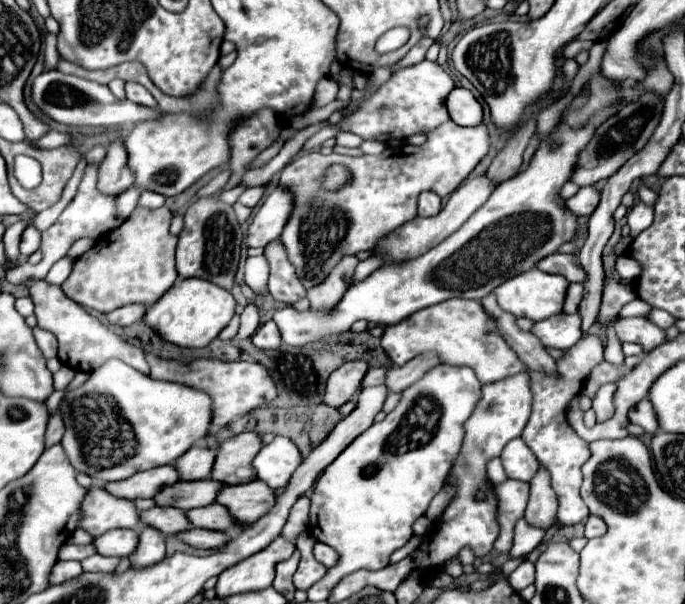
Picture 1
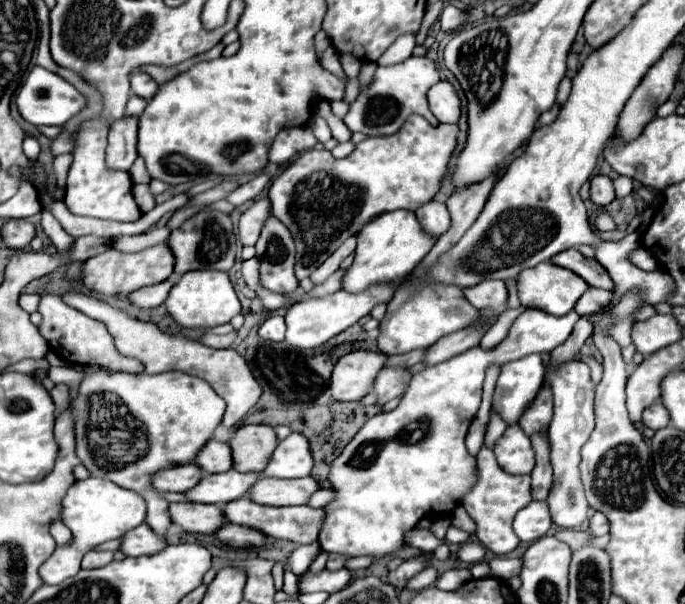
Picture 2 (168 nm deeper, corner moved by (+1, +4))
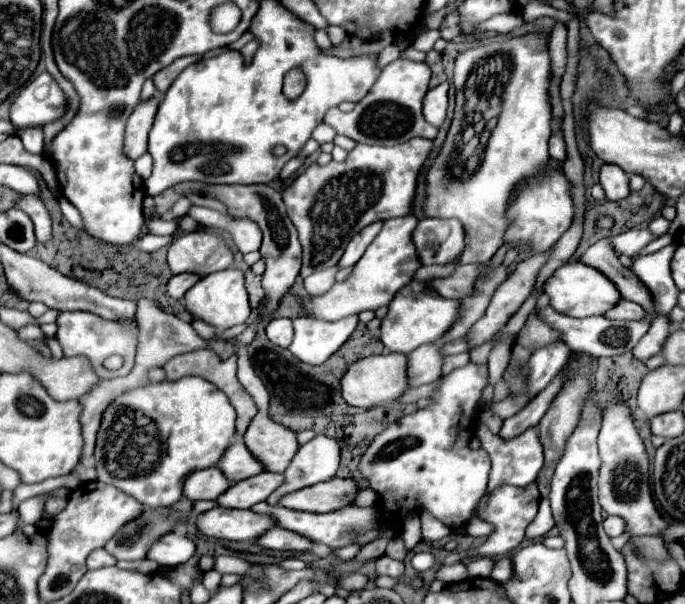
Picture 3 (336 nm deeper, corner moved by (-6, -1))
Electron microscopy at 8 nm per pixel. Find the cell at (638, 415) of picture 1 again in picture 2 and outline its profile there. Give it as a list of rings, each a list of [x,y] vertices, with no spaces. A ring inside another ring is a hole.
[[[653,403],[651,407],[647,407],[643,411],[643,423],[655,431],[661,427],[667,427],[669,425],[669,411],[665,409],[663,403]]]

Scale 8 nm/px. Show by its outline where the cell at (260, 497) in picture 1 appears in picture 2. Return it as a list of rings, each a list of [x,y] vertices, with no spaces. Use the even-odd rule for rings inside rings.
[[[261,477],[247,495],[251,501],[259,505],[285,507],[285,505],[307,505],[309,497],[317,489],[319,489],[319,483],[313,477],[289,479],[289,481]]]

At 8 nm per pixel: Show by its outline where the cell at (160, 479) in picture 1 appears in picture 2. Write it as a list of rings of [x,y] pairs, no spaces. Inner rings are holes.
[[[187,463],[187,465],[177,465],[165,471],[159,471],[153,477],[153,485],[159,491],[175,491],[175,493],[187,493],[189,489],[193,489],[203,477],[203,471],[195,465],[195,463]]]

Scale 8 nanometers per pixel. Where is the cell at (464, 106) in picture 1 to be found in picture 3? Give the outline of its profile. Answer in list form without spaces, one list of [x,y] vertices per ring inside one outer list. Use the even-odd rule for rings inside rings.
[[[448,82],[430,88],[426,98],[424,98],[424,118],[440,128],[446,120],[446,110],[448,110]]]

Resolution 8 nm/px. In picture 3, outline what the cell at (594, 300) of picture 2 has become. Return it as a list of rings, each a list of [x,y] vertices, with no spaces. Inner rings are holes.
[[[620,298],[614,308],[610,308],[608,312],[604,312],[606,318],[614,318],[614,320],[638,320],[640,316],[644,316],[644,308],[638,306],[636,302],[624,300]]]

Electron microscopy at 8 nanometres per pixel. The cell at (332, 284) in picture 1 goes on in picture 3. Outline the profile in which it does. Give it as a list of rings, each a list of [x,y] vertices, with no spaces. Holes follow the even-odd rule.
[[[376,222],[376,224],[370,224],[368,228],[364,228],[364,232],[358,232],[358,234],[350,240],[346,252],[342,254],[342,258],[340,258],[340,262],[338,262],[338,268],[342,270],[342,268],[348,268],[348,266],[356,264],[356,260],[360,260],[360,256],[362,256],[364,250],[368,248],[368,244],[378,236],[380,228],[382,228],[382,222]]]

